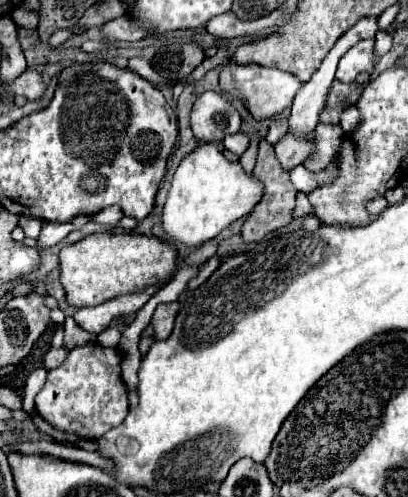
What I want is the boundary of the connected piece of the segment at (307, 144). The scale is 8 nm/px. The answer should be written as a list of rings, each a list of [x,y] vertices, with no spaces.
[[[287,132],[277,144],[275,154],[285,168],[295,168],[309,160],[315,154],[315,132],[309,132],[305,136],[297,136],[293,132]]]

